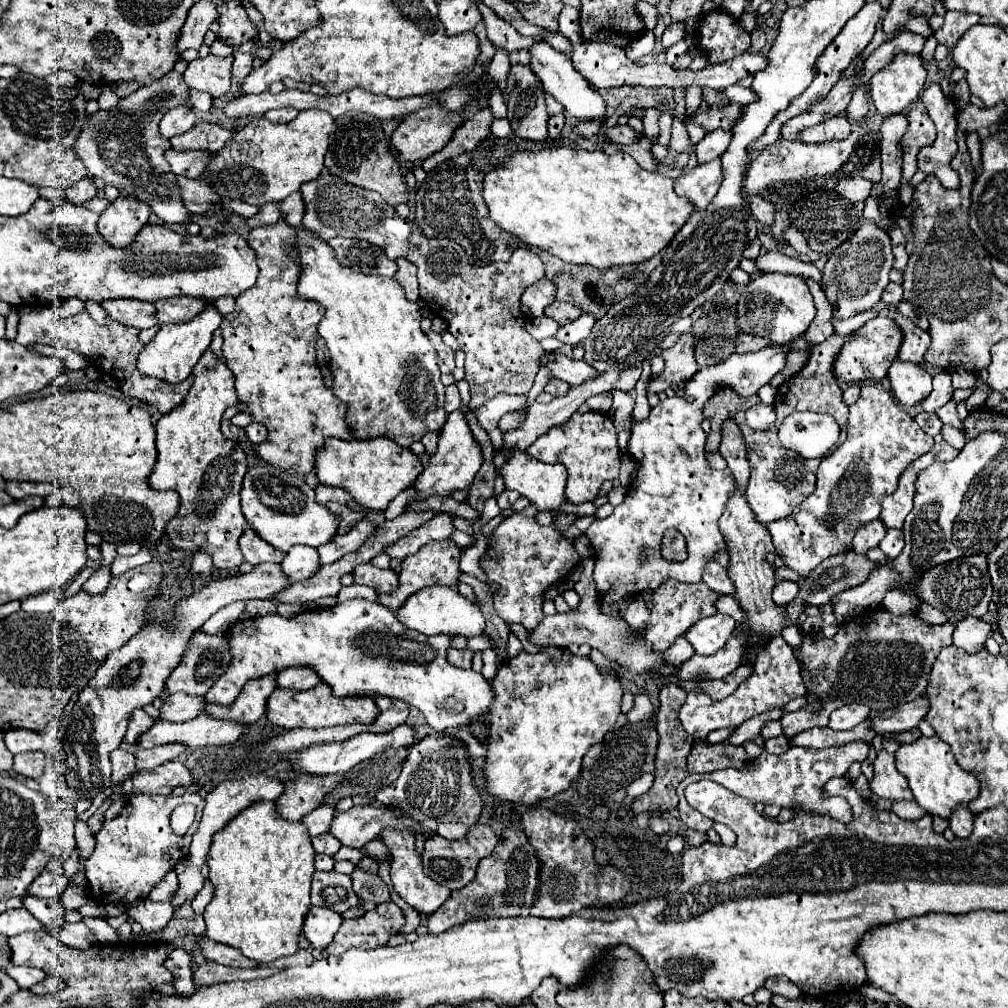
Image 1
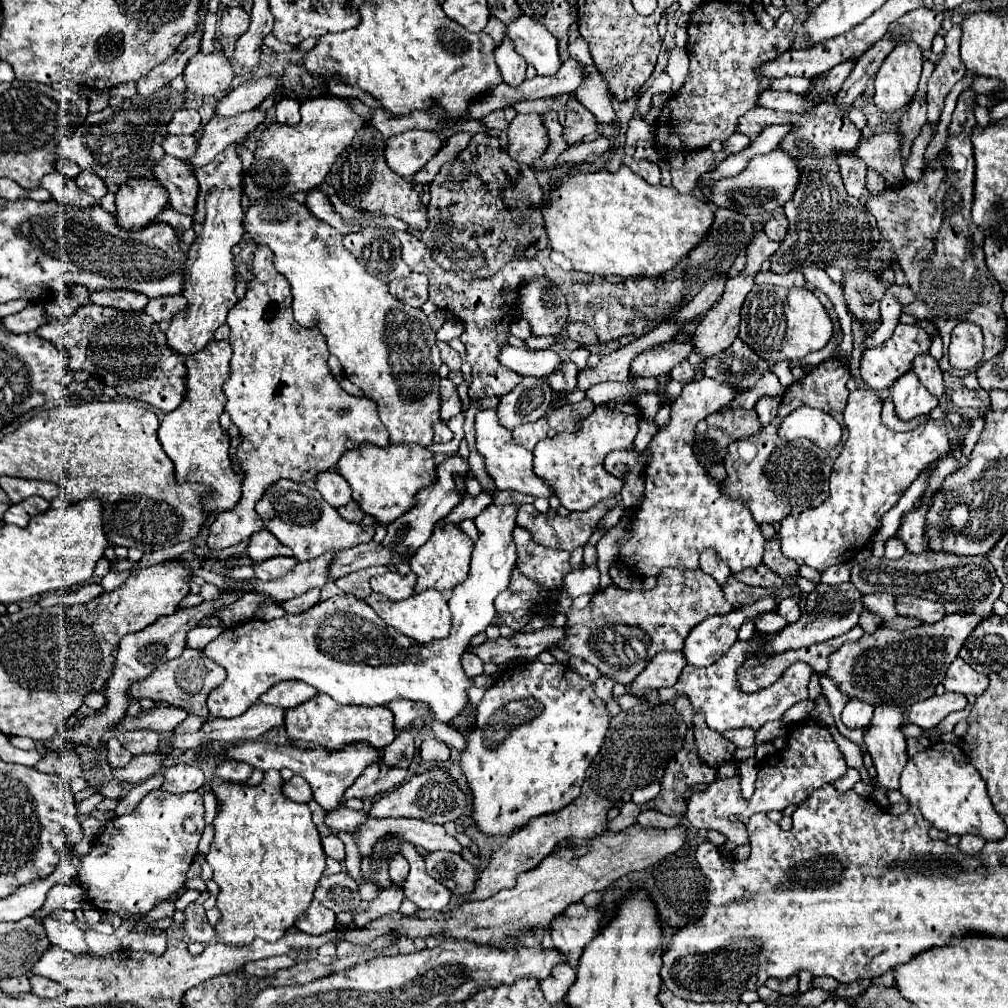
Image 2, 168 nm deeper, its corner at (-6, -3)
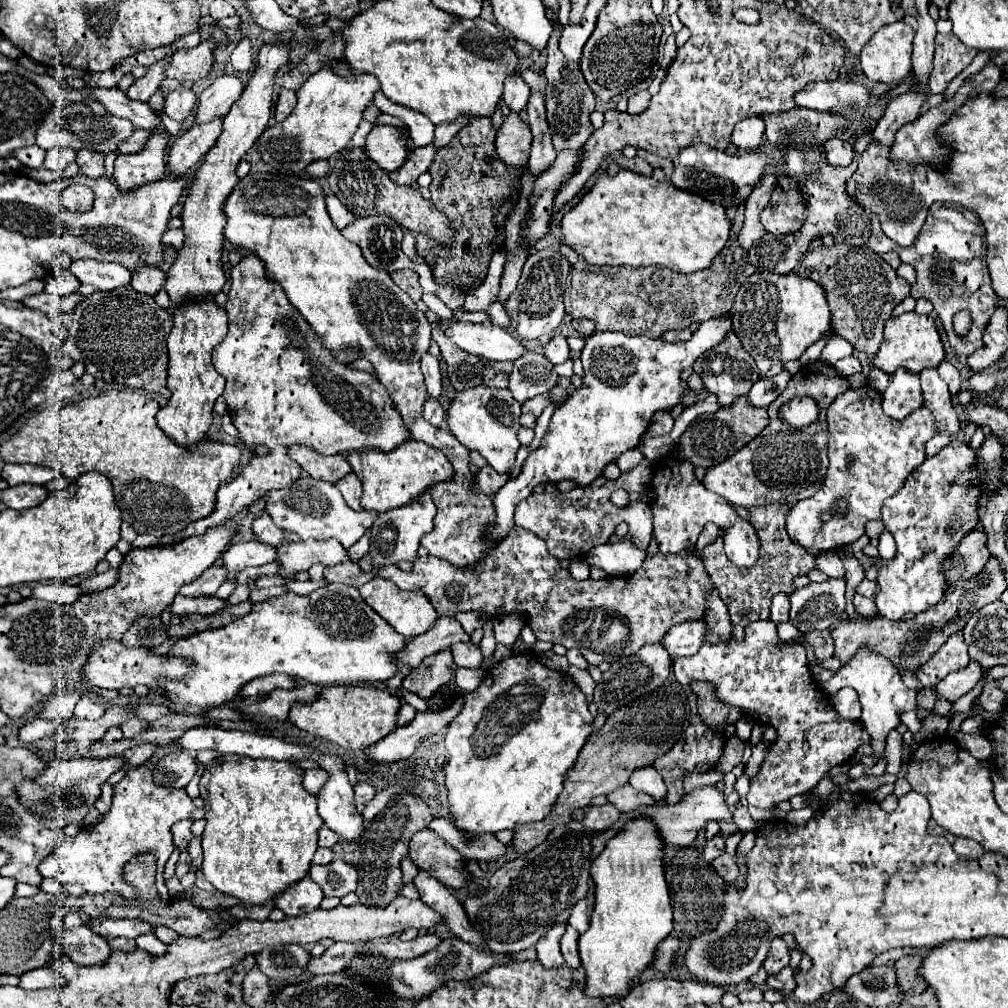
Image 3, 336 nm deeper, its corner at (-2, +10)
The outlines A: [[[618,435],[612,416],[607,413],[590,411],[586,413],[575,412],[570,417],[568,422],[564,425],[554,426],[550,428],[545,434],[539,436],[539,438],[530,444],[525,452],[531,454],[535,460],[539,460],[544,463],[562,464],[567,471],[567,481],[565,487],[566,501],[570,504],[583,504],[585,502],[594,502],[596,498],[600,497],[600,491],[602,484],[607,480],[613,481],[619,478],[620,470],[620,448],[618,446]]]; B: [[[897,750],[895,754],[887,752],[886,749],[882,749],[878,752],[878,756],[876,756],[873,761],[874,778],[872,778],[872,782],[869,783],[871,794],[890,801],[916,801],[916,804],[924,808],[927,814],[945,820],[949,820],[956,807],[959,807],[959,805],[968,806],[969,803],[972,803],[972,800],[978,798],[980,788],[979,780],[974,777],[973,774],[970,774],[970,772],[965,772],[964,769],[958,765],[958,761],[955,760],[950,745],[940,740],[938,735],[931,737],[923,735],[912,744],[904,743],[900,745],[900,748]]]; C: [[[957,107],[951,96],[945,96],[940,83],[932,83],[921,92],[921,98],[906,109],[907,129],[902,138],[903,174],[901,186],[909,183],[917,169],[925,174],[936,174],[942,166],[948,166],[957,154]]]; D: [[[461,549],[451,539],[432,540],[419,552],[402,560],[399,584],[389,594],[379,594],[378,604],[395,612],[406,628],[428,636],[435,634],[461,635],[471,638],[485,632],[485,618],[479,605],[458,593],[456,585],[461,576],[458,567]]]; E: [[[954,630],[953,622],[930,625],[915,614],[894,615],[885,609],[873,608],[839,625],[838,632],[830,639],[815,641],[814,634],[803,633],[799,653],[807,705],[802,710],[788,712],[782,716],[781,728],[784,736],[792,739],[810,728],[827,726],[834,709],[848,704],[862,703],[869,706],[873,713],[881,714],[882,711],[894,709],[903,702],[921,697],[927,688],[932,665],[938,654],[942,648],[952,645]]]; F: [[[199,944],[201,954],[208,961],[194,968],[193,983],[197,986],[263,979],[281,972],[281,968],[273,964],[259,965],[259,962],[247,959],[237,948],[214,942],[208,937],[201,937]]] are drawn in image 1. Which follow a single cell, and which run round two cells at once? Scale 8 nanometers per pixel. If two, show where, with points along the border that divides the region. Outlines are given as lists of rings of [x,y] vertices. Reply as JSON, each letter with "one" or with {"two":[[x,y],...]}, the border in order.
{"A":"one","B":{"two":[[895,754],[894,766],[905,777],[913,799]]},"C":{"two":[[919,98],[934,124],[936,134],[933,141],[916,154],[918,168]]},"D":{"two":[[455,586],[432,584],[421,587],[394,611]]},"E":"one","F":{"two":[[208,961],[212,960],[232,967],[253,968],[259,965]]}}

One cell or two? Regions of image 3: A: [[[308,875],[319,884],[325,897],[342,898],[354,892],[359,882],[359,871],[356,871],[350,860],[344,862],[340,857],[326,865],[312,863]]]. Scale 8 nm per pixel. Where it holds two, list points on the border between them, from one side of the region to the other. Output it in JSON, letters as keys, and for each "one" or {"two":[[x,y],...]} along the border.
{"A":"one"}

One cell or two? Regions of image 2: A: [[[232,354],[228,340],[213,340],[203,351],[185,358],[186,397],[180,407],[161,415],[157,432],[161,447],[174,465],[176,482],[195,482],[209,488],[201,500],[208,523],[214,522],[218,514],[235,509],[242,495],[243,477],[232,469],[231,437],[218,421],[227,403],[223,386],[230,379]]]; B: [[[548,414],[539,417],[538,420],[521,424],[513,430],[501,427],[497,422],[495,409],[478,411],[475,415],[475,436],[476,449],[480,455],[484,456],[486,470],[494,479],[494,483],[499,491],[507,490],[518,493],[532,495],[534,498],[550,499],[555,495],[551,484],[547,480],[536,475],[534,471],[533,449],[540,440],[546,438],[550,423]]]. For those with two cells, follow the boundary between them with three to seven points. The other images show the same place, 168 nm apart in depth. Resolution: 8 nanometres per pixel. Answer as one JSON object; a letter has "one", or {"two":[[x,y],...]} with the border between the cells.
{"A":"one","B":{"two":[[512,430],[513,440],[532,452]]}}

